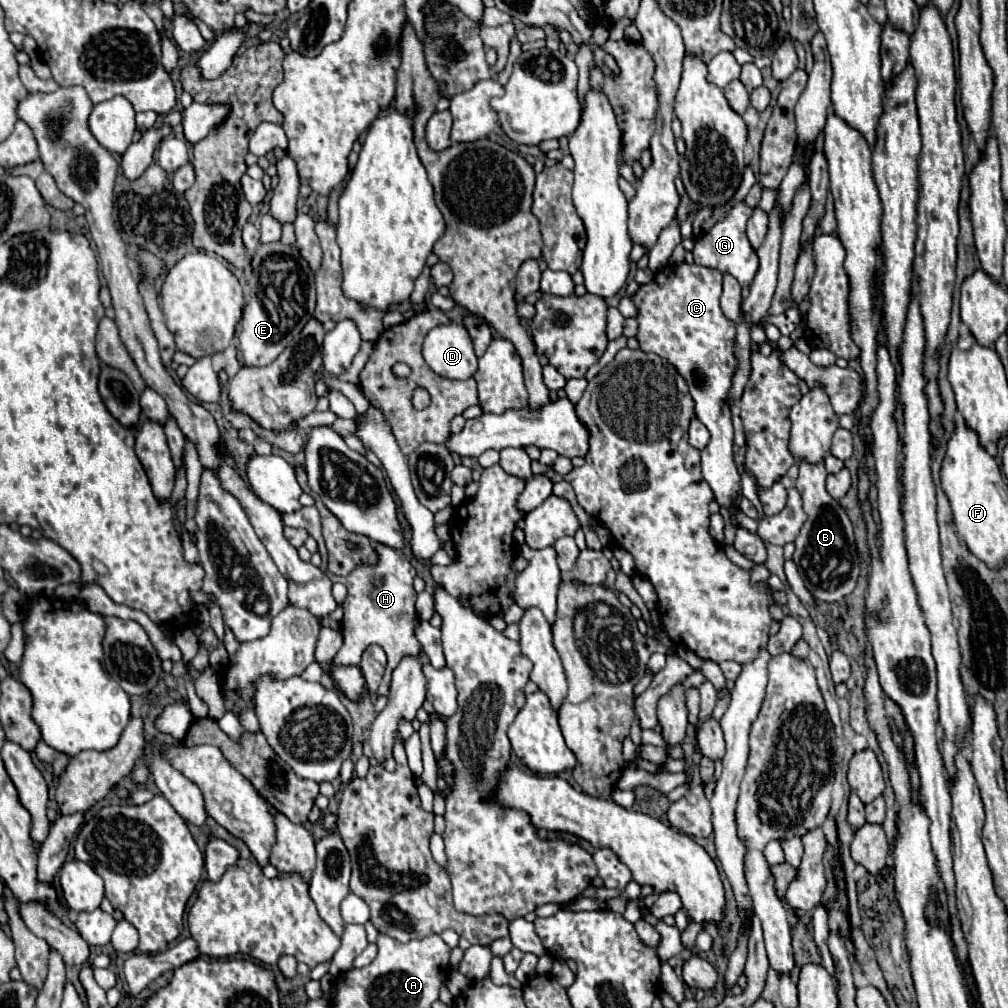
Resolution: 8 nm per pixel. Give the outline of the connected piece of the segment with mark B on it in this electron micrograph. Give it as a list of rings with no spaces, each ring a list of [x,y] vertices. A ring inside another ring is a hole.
[[[805,461],[799,463],[799,477],[795,481],[795,487],[801,493],[807,521],[795,539],[793,561],[797,563],[799,575],[809,593],[819,601],[835,603],[855,589],[859,577],[859,557],[855,549],[851,519],[847,511],[827,493],[825,477],[827,471],[823,463],[819,465],[811,465]]]

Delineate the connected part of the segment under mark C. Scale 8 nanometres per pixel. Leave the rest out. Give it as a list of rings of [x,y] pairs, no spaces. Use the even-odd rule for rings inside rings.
[[[687,265],[661,269],[655,273],[655,279],[647,285],[641,285],[639,291],[631,297],[637,307],[637,341],[643,351],[657,353],[665,357],[677,371],[687,379],[689,393],[695,401],[697,419],[709,429],[711,441],[701,451],[703,477],[715,493],[719,505],[731,511],[735,525],[745,527],[747,531],[757,531],[757,521],[743,515],[739,509],[733,509],[733,499],[739,495],[739,471],[733,463],[733,425],[731,409],[727,405],[727,393],[731,389],[731,373],[735,371],[735,323],[725,319],[719,307],[723,287],[723,273],[717,269]]]

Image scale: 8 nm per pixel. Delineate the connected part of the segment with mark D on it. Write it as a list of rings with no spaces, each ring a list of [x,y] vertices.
[[[449,323],[431,329],[423,343],[425,363],[441,377],[465,381],[477,371],[477,355],[463,325]]]

